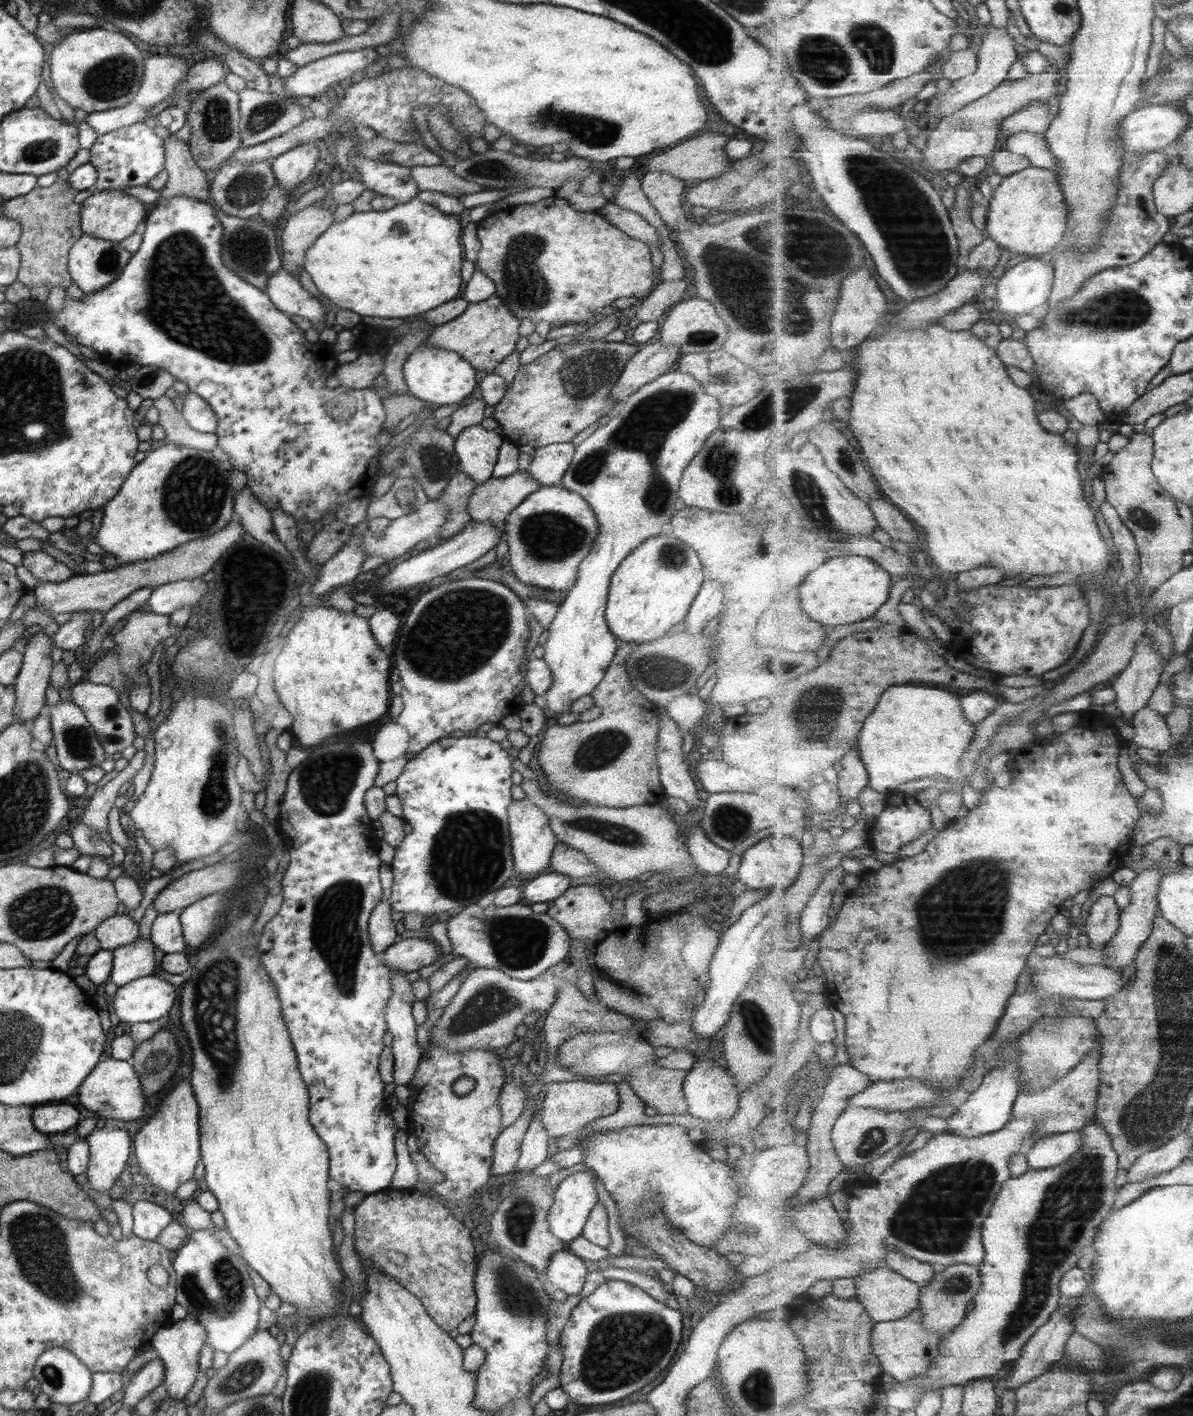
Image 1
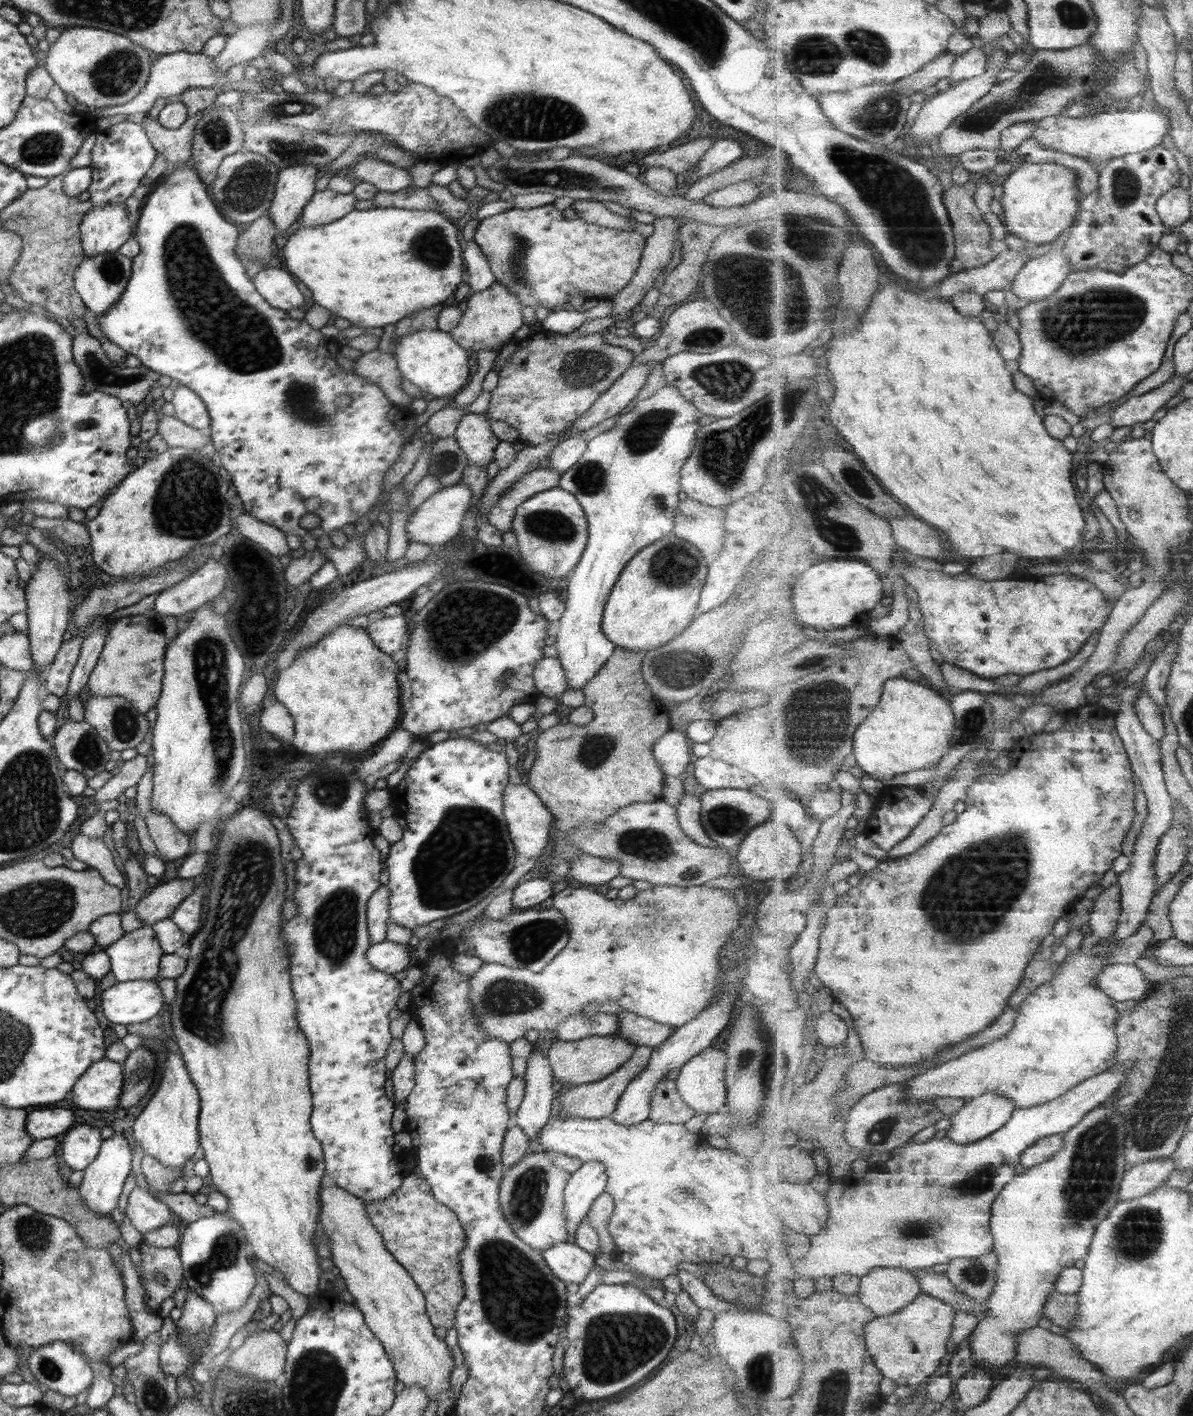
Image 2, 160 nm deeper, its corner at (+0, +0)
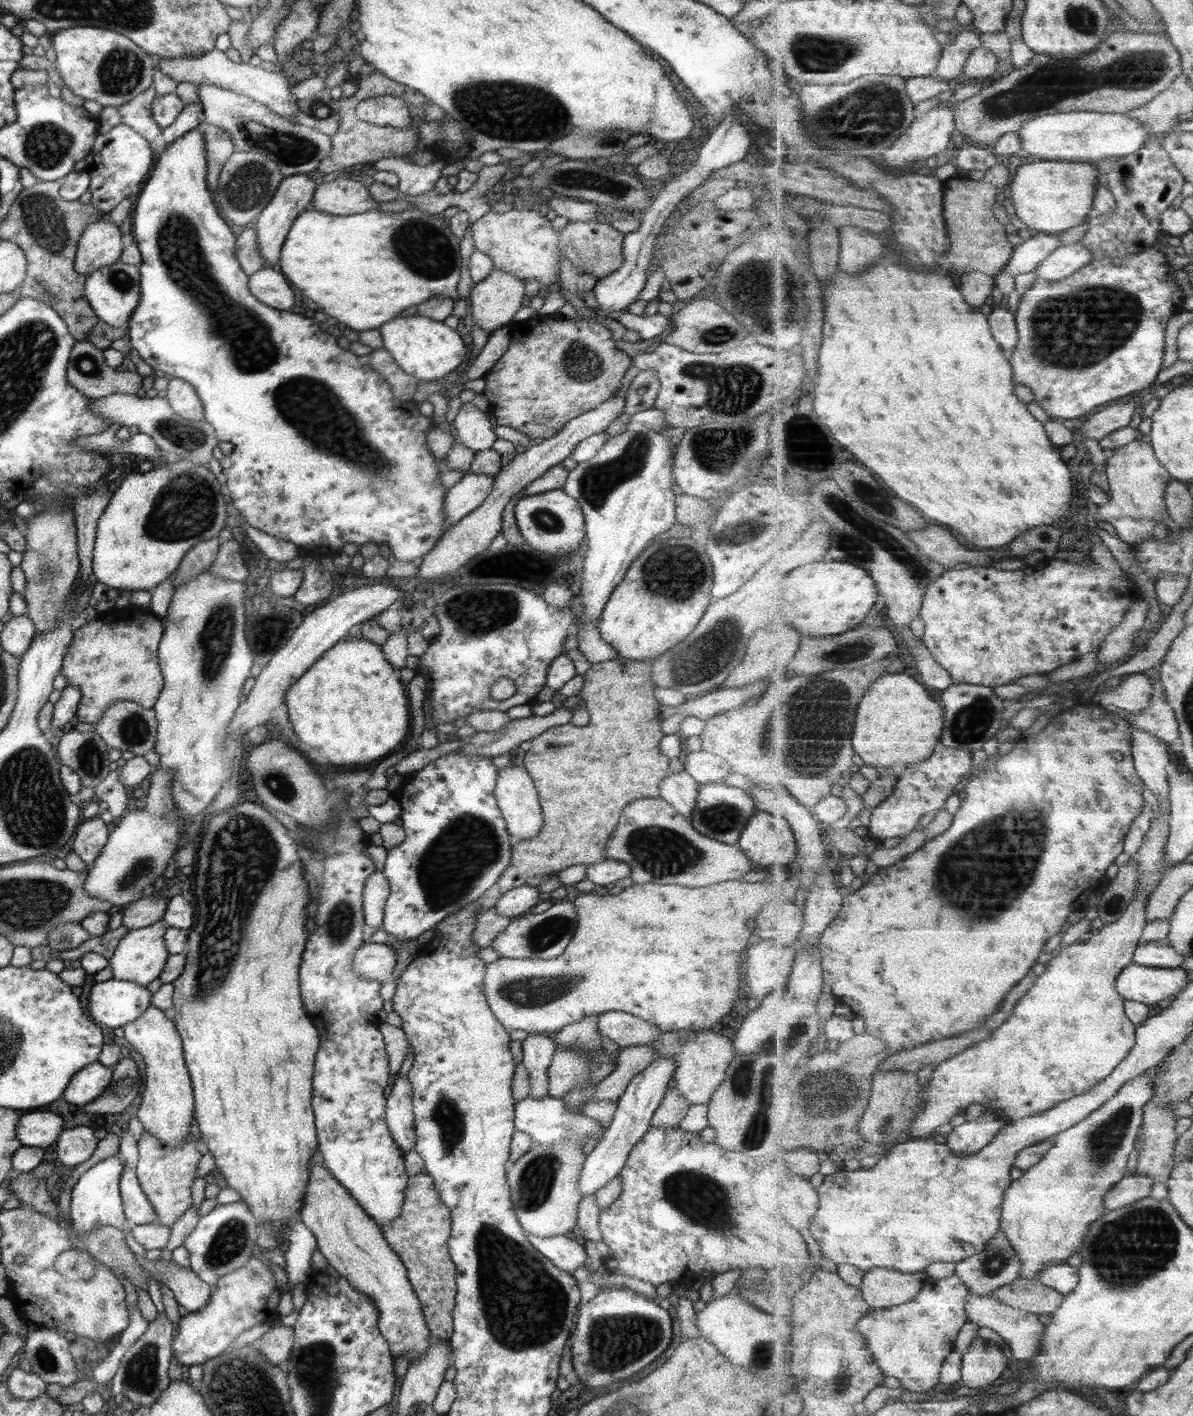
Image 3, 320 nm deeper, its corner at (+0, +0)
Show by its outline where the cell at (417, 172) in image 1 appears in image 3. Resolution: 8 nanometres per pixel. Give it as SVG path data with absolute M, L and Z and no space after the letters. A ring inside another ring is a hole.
M198 84L197 96L202 104L204 123L215 125L230 136L233 153L259 154L278 165L283 178L292 174L306 175L331 154L330 137L314 128L281 118L248 96L212 84Z

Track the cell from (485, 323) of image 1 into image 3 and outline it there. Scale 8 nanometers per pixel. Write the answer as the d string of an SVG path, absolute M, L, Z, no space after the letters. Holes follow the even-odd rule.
M493 267L483 280L476 282L470 292L472 325L481 326L490 334L502 326L509 326L523 302L524 281L511 273Z

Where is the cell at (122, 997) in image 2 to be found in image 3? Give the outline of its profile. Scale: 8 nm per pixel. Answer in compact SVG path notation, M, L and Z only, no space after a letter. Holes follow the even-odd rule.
M111 978L89 988L87 1012L97 1025L121 1028L150 1005L151 995L145 986Z

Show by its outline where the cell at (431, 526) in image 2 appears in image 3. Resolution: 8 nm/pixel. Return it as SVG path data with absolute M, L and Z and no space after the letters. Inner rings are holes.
M467 473L455 486L447 489L443 499L443 512L448 528L467 513L479 507L485 496L491 493L494 475Z

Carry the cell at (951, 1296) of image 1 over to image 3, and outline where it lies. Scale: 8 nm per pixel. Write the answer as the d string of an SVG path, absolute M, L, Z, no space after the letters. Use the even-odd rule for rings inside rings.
M1000 1230L985 1250L956 1263L955 1275L959 1275L972 1294L988 1296L998 1288L1014 1283L1020 1278L1021 1271L1020 1256Z

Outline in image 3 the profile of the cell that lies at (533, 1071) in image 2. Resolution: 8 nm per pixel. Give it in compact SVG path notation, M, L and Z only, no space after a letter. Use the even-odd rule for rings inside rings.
M529 1033L520 1042L522 1063L528 1072L529 1094L531 1098L541 1098L547 1094L546 1068L551 1062L556 1046L543 1033Z

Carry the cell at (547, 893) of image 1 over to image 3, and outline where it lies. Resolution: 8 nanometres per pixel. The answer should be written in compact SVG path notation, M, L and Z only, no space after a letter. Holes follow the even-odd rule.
M527 885L509 889L495 902L495 913L499 916L520 917L527 912L529 908L536 906L540 901L538 899L539 889Z

